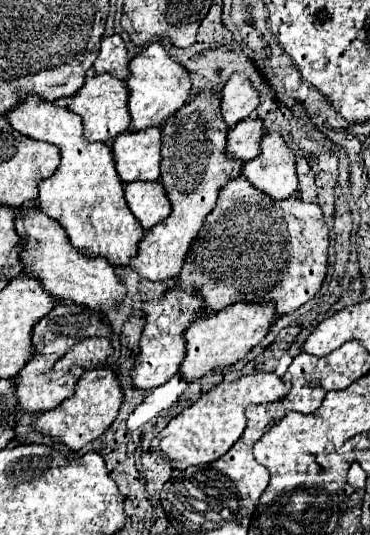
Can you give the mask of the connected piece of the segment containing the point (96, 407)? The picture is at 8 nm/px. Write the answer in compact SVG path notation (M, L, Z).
M91 369L85 371L79 381L75 383L75 393L73 397L67 397L57 409L51 409L49 413L41 413L37 421L33 423L33 429L39 431L43 437L51 439L53 443L63 443L71 451L79 451L93 439L97 439L117 417L117 409L123 401L123 393L119 389L117 373L111 369Z

